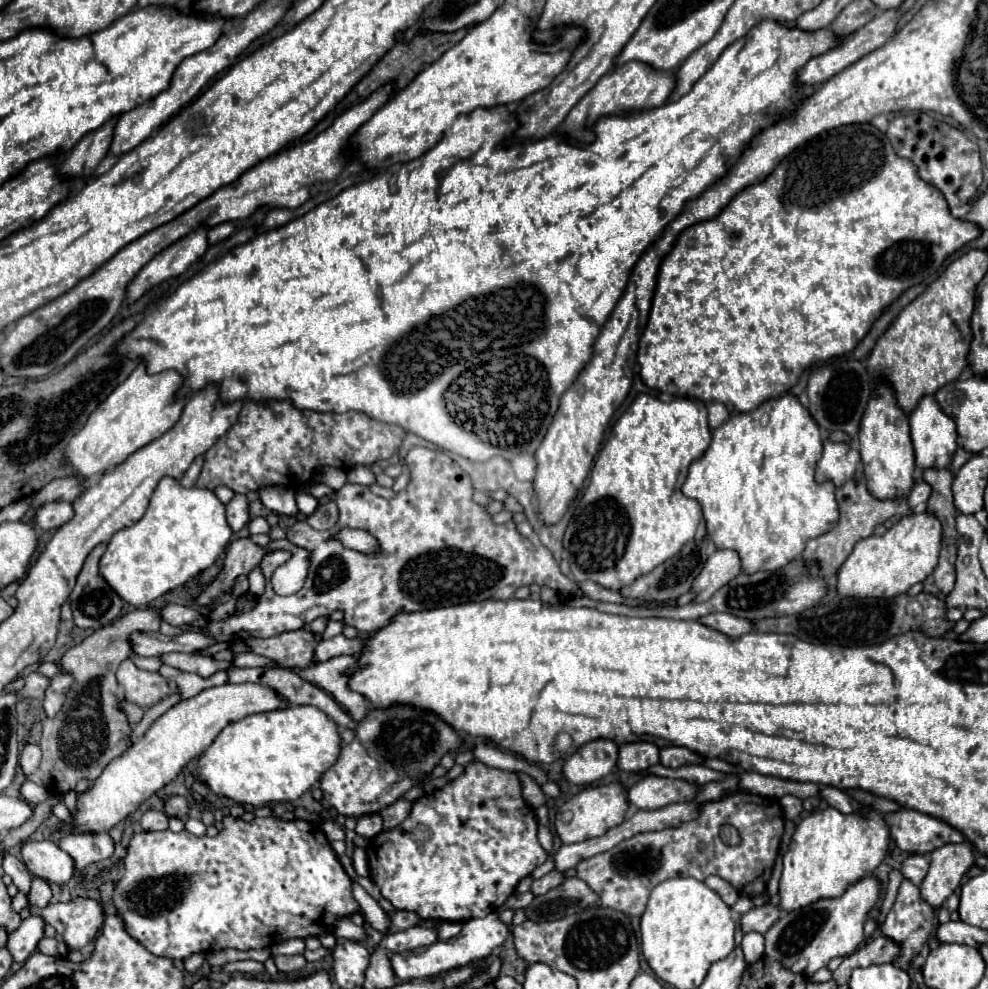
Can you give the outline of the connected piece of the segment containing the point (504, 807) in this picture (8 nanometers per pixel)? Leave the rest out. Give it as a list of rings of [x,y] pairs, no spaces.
[[[472,760],[464,766],[462,776],[420,796],[400,826],[368,840],[370,878],[374,882],[378,878],[380,894],[396,910],[414,910],[424,920],[466,922],[470,918],[484,918],[488,912],[496,912],[512,896],[518,882],[548,858],[536,834],[536,812],[522,796],[520,776]]]

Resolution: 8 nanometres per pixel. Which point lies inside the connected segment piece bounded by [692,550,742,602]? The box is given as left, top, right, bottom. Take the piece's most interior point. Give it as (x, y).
(723, 566)

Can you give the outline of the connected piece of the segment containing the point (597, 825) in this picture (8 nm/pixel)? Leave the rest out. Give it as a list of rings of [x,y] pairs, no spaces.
[[[622,782],[588,786],[558,808],[558,812],[556,812],[556,832],[558,832],[558,836],[562,838],[564,844],[582,842],[584,838],[596,838],[596,836],[602,836],[608,828],[614,828],[616,824],[622,824],[626,814],[628,814],[628,808],[630,808],[628,794],[626,794],[626,788],[622,786]]]

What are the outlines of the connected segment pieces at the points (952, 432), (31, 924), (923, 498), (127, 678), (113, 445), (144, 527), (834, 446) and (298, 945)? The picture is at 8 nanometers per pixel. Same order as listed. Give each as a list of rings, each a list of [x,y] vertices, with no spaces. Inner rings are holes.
[[[924,396],[918,406],[910,414],[910,436],[914,444],[914,454],[916,454],[916,466],[920,470],[924,468],[948,468],[952,462],[952,454],[956,450],[956,424],[950,416],[946,416],[936,404],[934,396]]]
[[[30,916],[8,936],[6,946],[16,962],[24,962],[36,950],[38,942],[44,938],[44,926],[46,922],[42,916]]]
[[[918,482],[918,484],[910,490],[910,494],[908,494],[904,500],[906,500],[906,504],[908,504],[910,508],[916,508],[916,506],[928,502],[930,490],[932,490],[932,488],[930,488],[926,482]]]
[[[130,658],[116,670],[116,680],[124,688],[124,700],[138,706],[152,706],[172,692],[166,678],[156,672],[136,668]]]
[[[144,362],[138,364],[132,376],[128,376],[128,380],[124,380],[92,412],[86,426],[66,446],[66,456],[74,470],[86,478],[104,474],[106,470],[112,470],[124,462],[132,452],[170,430],[178,422],[182,408],[188,402],[188,396],[176,396],[176,392],[180,392],[180,384],[184,384],[184,376],[178,372],[168,370],[152,376],[146,372]]]
[[[162,478],[150,498],[146,514],[136,524],[122,528],[110,538],[108,548],[100,560],[100,574],[120,594],[124,602],[132,606],[146,606],[168,590],[186,584],[198,572],[210,568],[224,552],[230,538],[232,528],[226,522],[226,508],[212,490],[196,486],[184,488],[176,478]]]
[[[826,440],[822,458],[816,464],[816,480],[832,480],[836,486],[842,486],[846,480],[852,478],[856,466],[860,462],[860,454],[850,444],[840,444]]]
[[[300,938],[286,940],[286,942],[272,946],[272,954],[302,954],[302,952],[304,952],[304,940]]]

